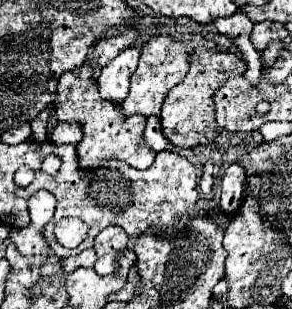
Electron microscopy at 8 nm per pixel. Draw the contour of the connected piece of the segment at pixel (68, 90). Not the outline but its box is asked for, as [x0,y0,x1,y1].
[54,63,156,171]

